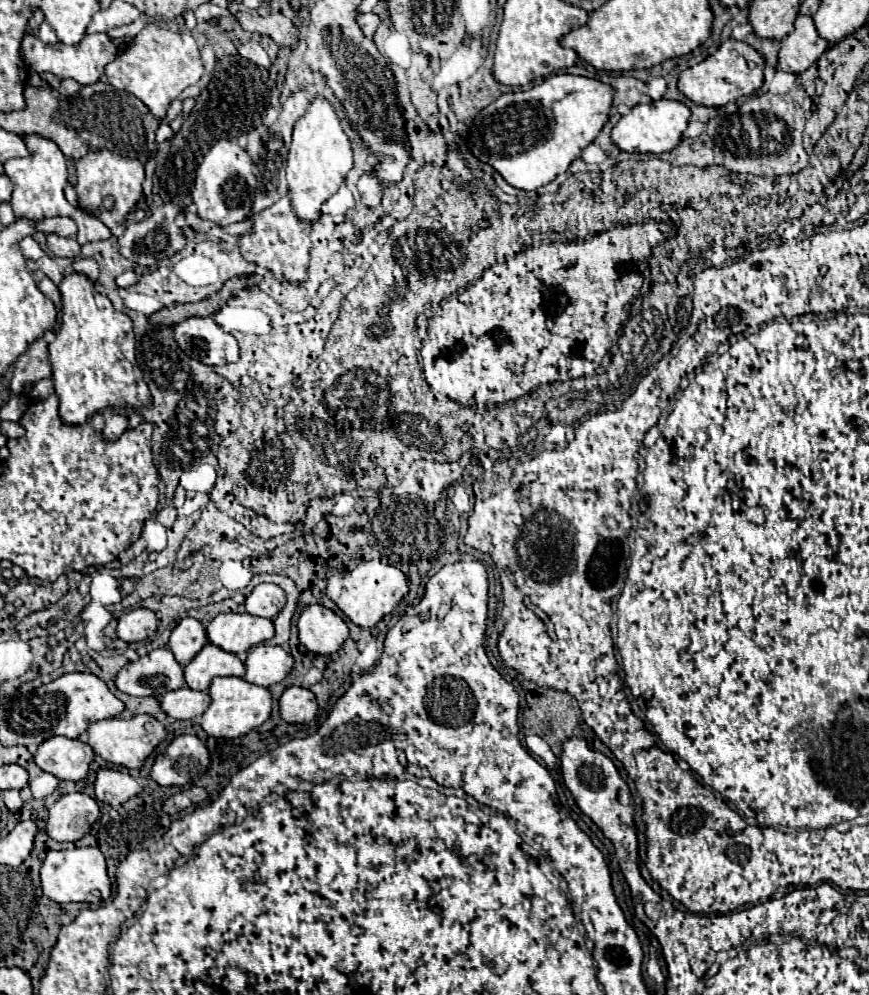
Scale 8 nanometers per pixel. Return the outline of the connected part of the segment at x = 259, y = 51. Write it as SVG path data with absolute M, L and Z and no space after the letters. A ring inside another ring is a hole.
M257 41L239 43L239 45L237 45L237 51L239 51L241 57L253 61L257 67L265 67L265 69L271 67L271 59L269 59L269 55L265 53L265 49L263 49Z

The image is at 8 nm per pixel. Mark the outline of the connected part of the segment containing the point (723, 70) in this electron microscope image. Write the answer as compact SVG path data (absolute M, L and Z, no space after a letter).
M727 39L711 57L681 73L679 89L693 103L707 105L707 107L725 107L727 103L757 91L763 85L763 69L765 69L765 59L759 51L755 51L745 41Z

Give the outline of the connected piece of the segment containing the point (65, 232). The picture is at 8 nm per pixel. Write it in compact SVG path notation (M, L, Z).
M53 217L53 219L41 219L37 223L37 229L45 235L49 233L55 233L59 237L69 237L69 239L75 239L77 237L77 225L71 217Z

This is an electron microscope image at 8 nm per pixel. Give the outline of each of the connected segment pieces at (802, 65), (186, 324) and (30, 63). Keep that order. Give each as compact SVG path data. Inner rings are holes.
M799 15L795 21L795 31L781 41L779 71L803 73L827 51L827 47L829 43L815 31L813 17Z
M191 317L175 325L175 341L187 357L205 365L227 365L241 357L241 347L211 317Z
M93 33L93 35L85 35L85 39L75 45L63 45L63 43L55 43L55 45L45 45L39 37L27 35L23 39L21 45L21 53L23 53L23 61L29 69L37 71L37 73L45 73L51 71L55 73L59 79L75 79L81 85L91 85L97 83L103 77L103 69L107 63L111 63L117 55L117 47L113 45L113 41L107 37L107 33Z

